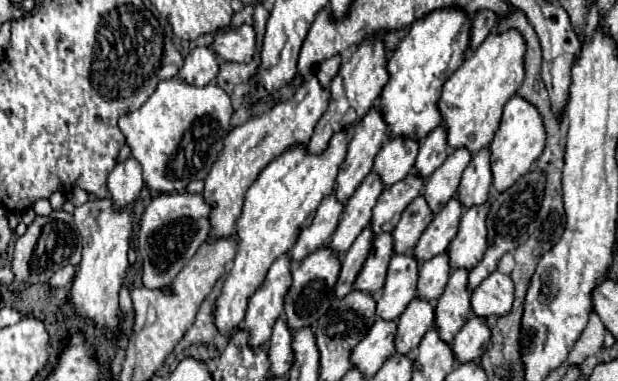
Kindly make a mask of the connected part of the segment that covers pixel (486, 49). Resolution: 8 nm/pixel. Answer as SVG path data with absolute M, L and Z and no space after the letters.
M516 30L500 36L490 34L446 80L438 110L442 114L442 128L446 130L446 142L452 150L466 148L476 154L490 144L502 116L502 106L516 94L524 80L524 52L526 44Z

